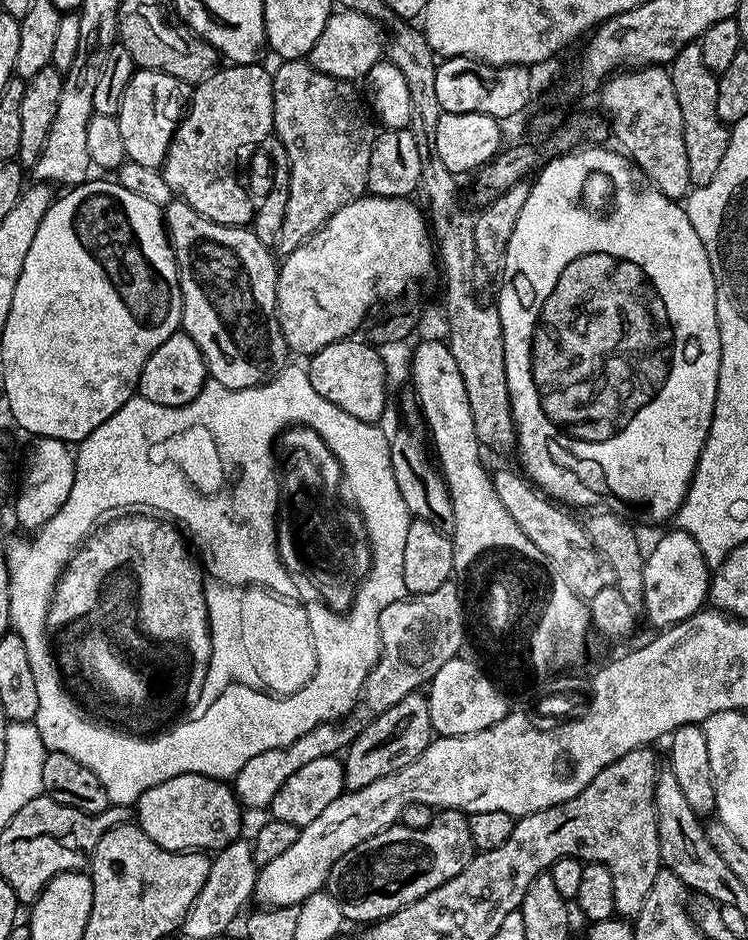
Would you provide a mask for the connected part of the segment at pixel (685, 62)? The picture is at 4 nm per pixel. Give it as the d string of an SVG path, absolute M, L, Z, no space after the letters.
M693 42L678 50L670 65L674 98L678 98L678 110L682 110L682 134L686 142L686 162L690 165L692 188L701 188L718 174L722 157L728 149L729 125L718 118L718 76L706 66L699 43Z

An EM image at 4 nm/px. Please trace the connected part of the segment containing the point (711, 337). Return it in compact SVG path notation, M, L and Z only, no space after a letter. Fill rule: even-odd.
M584 146L547 161L535 173L522 214L518 214L514 234L510 234L504 267L498 276L498 307L504 335L506 386L510 390L512 421L516 427L514 448L517 453L520 451L519 467L523 475L545 497L561 505L607 510L625 518L636 515L640 520L671 521L688 493L716 405L720 373L716 283L712 263L706 258L706 246L702 246L702 238L698 238L698 230L694 230L687 211L659 192L627 155L616 152L611 152L608 146Z

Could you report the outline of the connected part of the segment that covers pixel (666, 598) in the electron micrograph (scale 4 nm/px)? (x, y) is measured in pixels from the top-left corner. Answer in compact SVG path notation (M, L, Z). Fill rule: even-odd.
M671 530L647 553L644 561L643 589L645 602L643 619L653 624L653 629L663 630L689 620L705 607L708 598L710 566L694 538L679 530Z

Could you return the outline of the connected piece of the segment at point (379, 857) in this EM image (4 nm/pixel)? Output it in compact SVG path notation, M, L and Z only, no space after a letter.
M441 811L439 815L432 821L429 828L406 828L403 826L393 826L382 830L378 834L374 834L374 838L366 838L366 842L362 842L358 846L354 846L354 850L350 850L346 854L342 854L342 858L338 858L338 862L334 862L334 866L328 875L326 891L332 895L338 902L338 906L342 910L345 921L352 920L368 920L364 922L375 922L384 920L387 916L393 916L398 910L402 910L406 906L410 906L410 902L414 902L418 898L422 898L426 894L430 894L430 890L434 890L438 886L442 886L450 878L454 878L470 861L474 855L472 839L470 838L470 830L468 829L468 816L462 812Z

